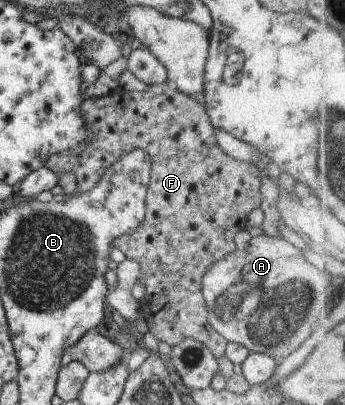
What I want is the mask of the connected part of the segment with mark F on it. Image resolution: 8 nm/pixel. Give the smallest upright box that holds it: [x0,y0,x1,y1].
[44,81,260,359]

